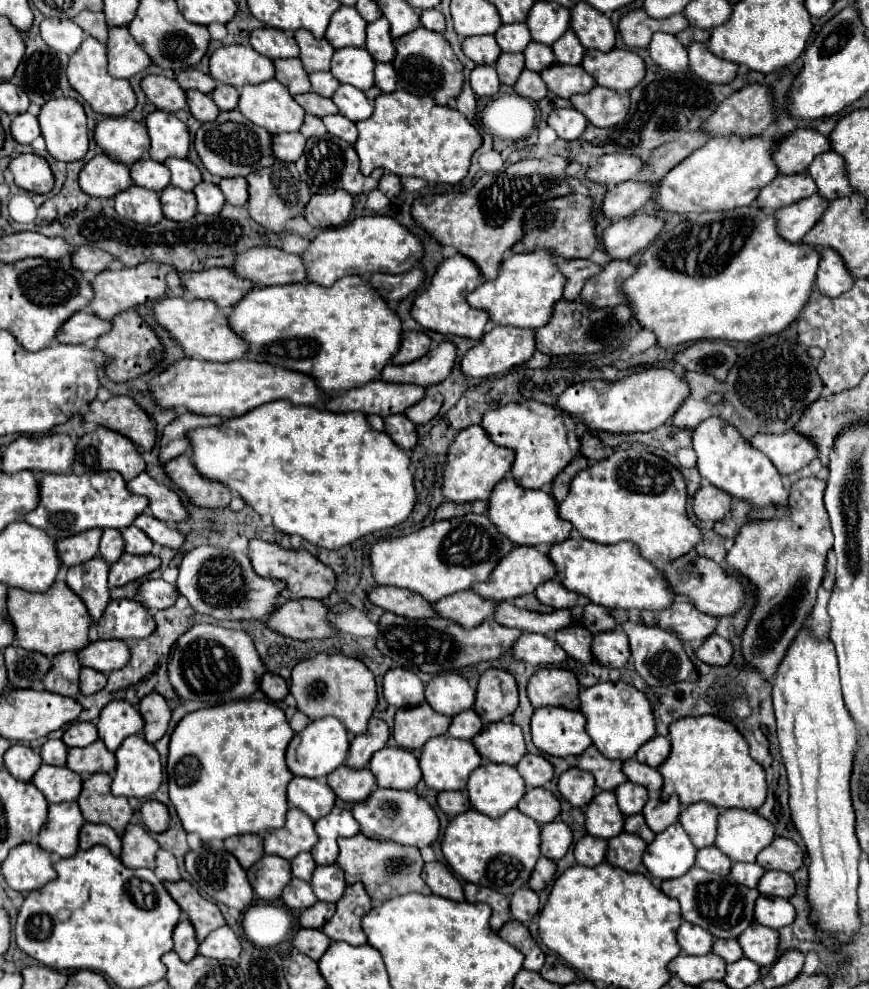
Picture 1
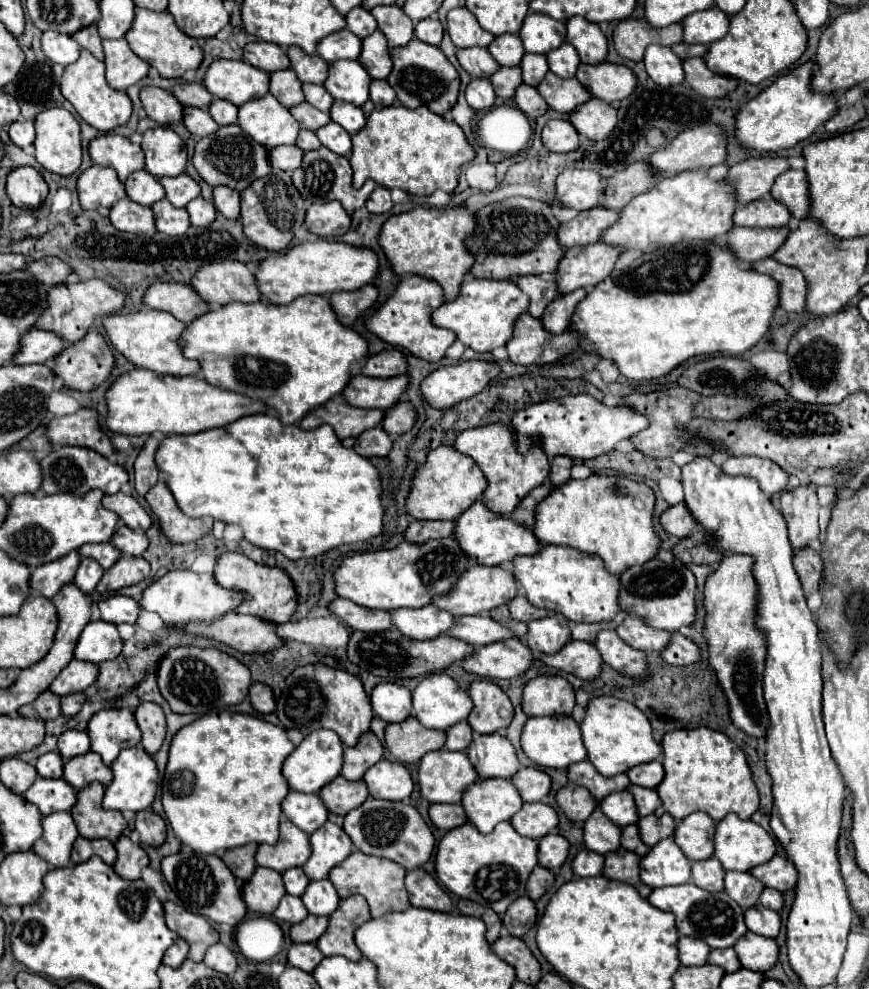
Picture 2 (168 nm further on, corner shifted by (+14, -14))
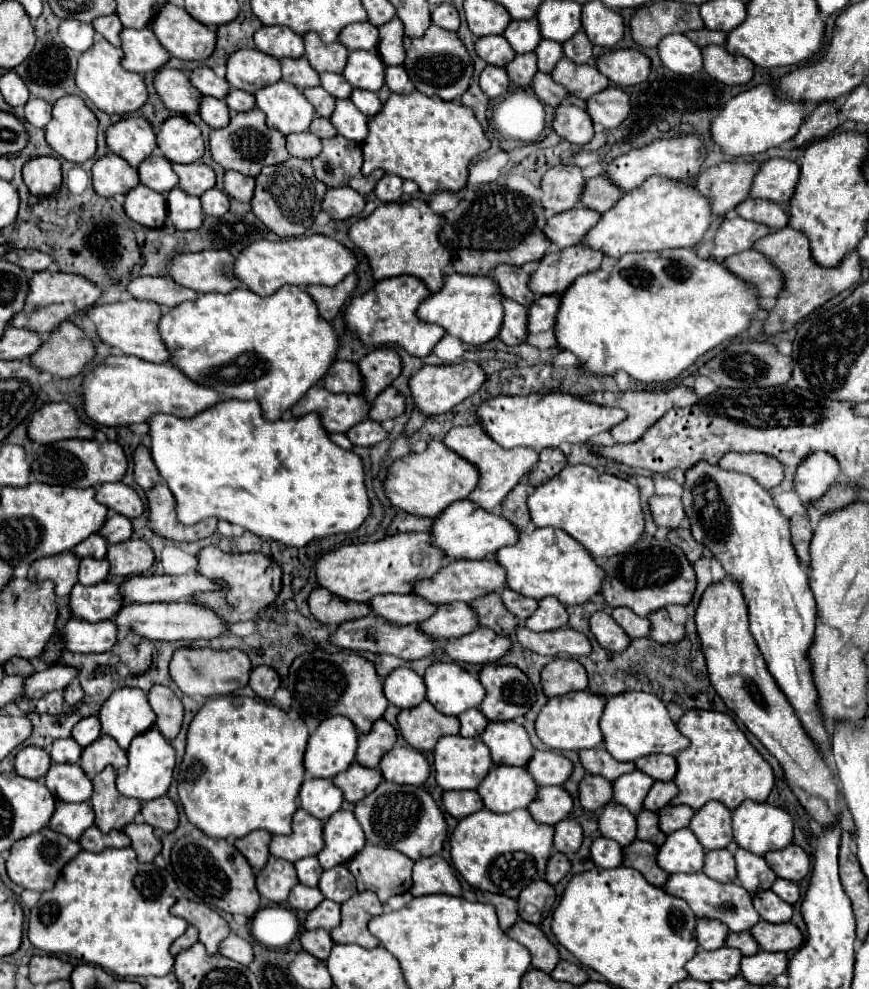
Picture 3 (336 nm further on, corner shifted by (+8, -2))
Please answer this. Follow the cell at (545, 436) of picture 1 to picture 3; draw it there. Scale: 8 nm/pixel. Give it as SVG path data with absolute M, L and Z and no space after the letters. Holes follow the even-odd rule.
M478 425L450 429L448 435L444 437L444 443L452 451L456 451L460 457L472 461L478 467L478 471L480 471L480 483L472 491L472 497L470 499L476 501L486 511L496 511L500 507L500 503L506 499L506 495L522 479L526 479L530 475L532 467L538 463L538 453L534 449L528 449L528 447L518 447L518 449L496 447L496 443L492 443L492 439L488 439L488 433L482 431Z

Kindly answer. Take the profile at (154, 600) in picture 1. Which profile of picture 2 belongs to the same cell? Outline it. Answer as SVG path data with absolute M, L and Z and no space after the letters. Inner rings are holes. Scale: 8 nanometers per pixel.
M114 595L108 599L100 599L96 603L98 611L100 611L100 619L120 625L120 623L136 623L136 617L140 613L140 605L138 601L134 601L132 597L122 597L122 595Z

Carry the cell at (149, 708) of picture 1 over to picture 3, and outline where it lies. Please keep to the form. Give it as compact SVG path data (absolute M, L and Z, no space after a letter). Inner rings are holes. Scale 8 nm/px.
M154 685L148 693L148 701L150 701L152 711L158 717L156 727L168 741L172 741L180 731L182 715L184 715L180 699L174 695L174 691L170 687Z

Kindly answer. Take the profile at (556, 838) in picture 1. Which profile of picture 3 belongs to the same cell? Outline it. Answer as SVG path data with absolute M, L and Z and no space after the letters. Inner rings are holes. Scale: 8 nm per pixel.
M562 819L554 825L554 849L560 853L576 853L582 845L582 827L574 819Z

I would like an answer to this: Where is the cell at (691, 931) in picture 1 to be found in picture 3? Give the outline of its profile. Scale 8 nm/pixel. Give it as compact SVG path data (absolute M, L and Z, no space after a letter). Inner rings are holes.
M698 919L696 923L696 941L702 949L720 949L728 935L728 927L712 919Z

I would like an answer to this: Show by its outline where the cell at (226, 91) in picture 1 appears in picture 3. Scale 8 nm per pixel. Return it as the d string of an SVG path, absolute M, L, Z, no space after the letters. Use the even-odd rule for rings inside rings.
M230 89L228 95L226 95L226 105L230 111L248 111L252 109L256 103L254 103L254 95L246 93L246 91L240 91L240 89Z

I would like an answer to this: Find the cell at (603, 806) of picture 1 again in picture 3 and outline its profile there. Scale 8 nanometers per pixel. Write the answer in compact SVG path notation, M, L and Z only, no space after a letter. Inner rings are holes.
M610 801L602 809L602 815L598 819L598 829L602 837L614 839L622 847L626 847L636 837L636 817L632 817L632 813L624 805Z

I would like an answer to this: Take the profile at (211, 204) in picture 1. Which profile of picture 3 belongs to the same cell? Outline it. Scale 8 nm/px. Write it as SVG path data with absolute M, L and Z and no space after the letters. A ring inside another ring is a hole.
M208 189L202 197L202 209L206 215L214 215L214 217L220 217L228 211L230 207L230 201L228 201L228 195L224 191L218 191L218 189Z

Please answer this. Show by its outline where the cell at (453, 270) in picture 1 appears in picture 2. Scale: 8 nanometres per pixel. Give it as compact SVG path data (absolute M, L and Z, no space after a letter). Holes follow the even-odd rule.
M404 275L396 285L396 291L364 321L366 329L388 345L410 351L414 357L424 361L440 361L446 349L454 343L456 335L448 329L440 329L430 323L430 313L444 303L442 289L430 279L418 275Z

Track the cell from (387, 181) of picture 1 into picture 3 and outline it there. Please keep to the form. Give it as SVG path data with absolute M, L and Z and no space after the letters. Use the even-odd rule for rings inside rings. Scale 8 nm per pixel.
M386 173L378 183L376 183L376 189L374 189L374 195L384 201L384 203L394 203L402 197L402 179L392 175L392 173Z

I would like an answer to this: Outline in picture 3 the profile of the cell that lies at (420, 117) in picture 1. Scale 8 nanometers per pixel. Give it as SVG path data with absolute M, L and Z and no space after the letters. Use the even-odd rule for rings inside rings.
M418 91L408 95L392 93L382 111L368 119L368 135L362 145L362 173L370 175L374 169L384 169L386 173L416 181L426 195L436 191L458 191L466 185L472 157L488 147L490 141L472 109L454 101L442 101L436 95L426 97Z

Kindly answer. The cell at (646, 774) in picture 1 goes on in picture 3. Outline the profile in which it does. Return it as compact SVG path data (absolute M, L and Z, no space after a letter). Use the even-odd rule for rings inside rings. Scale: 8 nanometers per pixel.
M656 781L652 785L652 789L648 791L646 799L644 799L644 809L648 811L658 811L660 807L664 807L672 797L678 795L678 789L672 781L664 783L664 781Z

